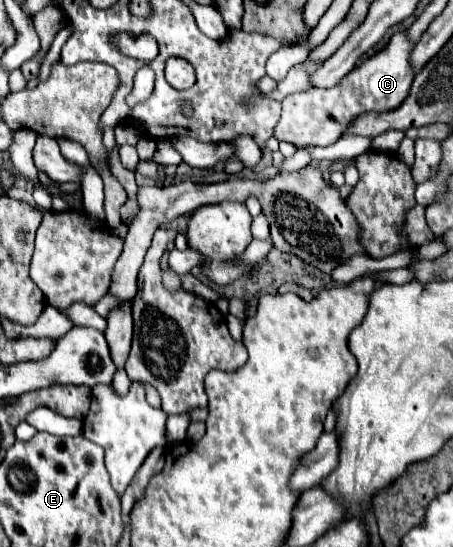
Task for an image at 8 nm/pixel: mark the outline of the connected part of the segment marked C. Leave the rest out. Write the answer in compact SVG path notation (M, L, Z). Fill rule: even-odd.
M398 31L392 35L390 43L368 57L362 65L358 65L352 73L348 73L340 85L332 89L308 89L304 93L292 93L282 101L281 117L274 129L278 141L302 145L320 145L326 147L334 143L340 135L348 133L350 123L366 113L366 111L388 111L396 109L410 91L414 81L414 67L410 61L410 53L414 49L414 41L408 37L408 31Z

